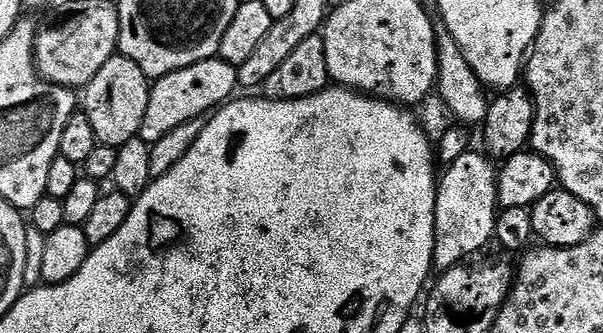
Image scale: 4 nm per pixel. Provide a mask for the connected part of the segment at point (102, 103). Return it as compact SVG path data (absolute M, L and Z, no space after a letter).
M117 53L111 57L107 64L84 88L84 112L92 125L92 132L95 133L97 142L104 147L120 148L128 141L139 138L142 134L142 126L144 125L144 113L148 113L148 97L152 83L148 76L140 69L140 65L136 65L136 61L132 61L128 57L124 57L121 53Z

